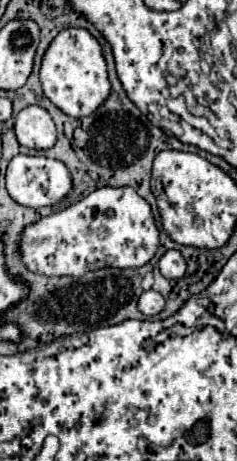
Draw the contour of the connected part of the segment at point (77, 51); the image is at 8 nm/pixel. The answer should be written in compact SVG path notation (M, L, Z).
M82 28L62 30L44 52L42 68L40 68L40 84L44 96L64 114L74 118L92 114L110 94L106 62L96 38L92 38L88 30Z

